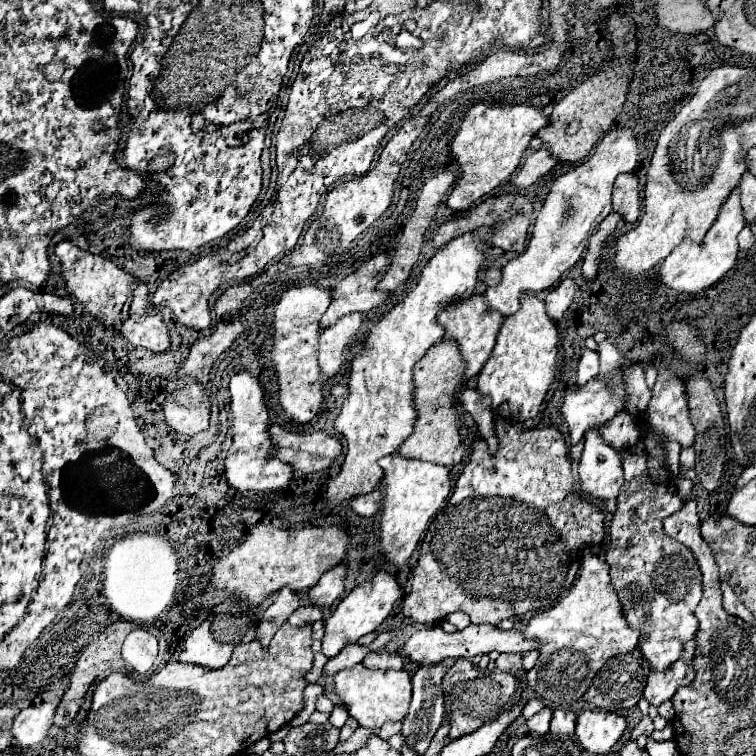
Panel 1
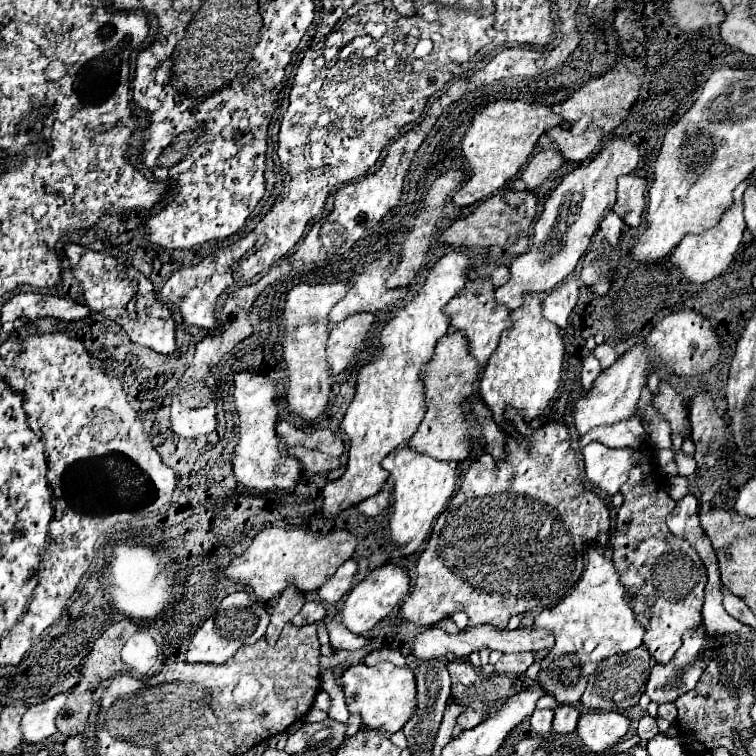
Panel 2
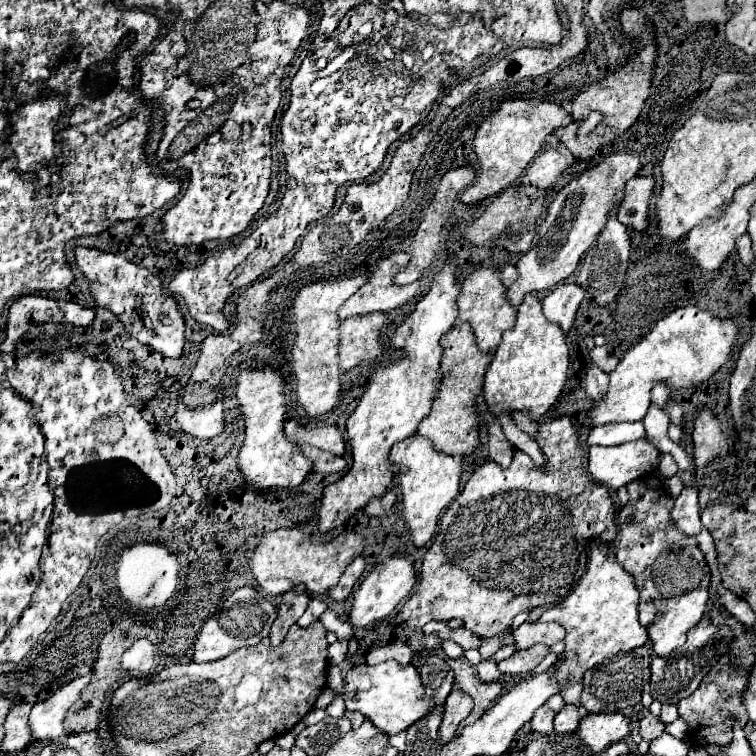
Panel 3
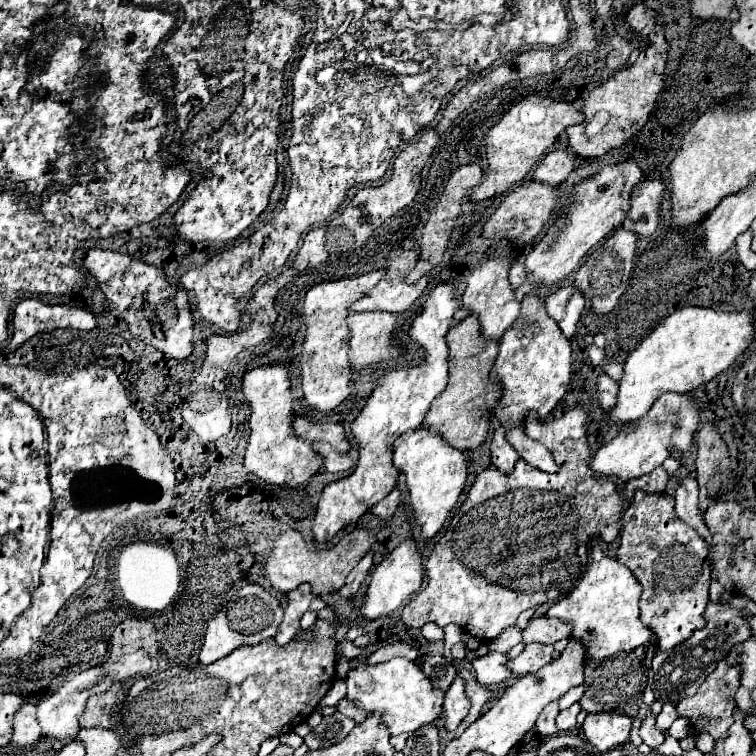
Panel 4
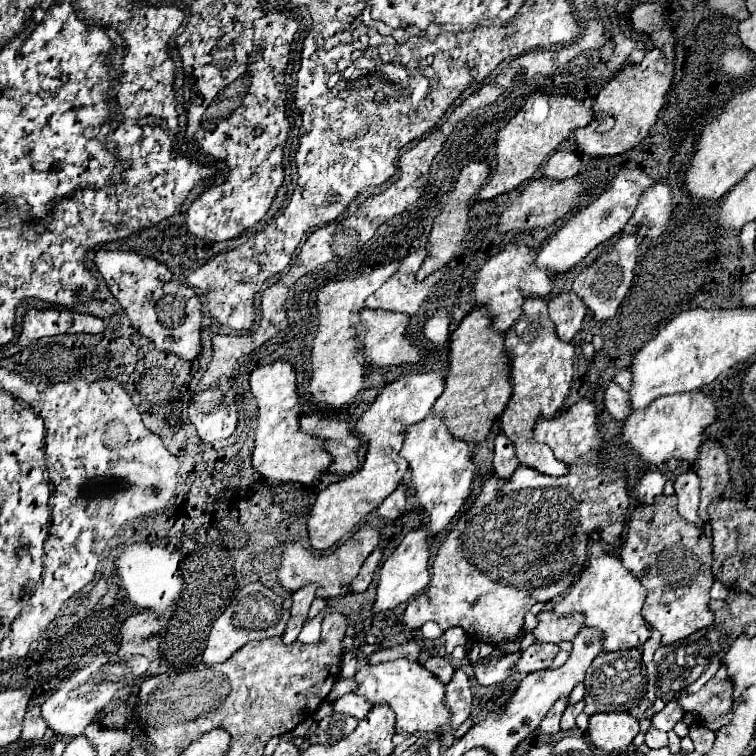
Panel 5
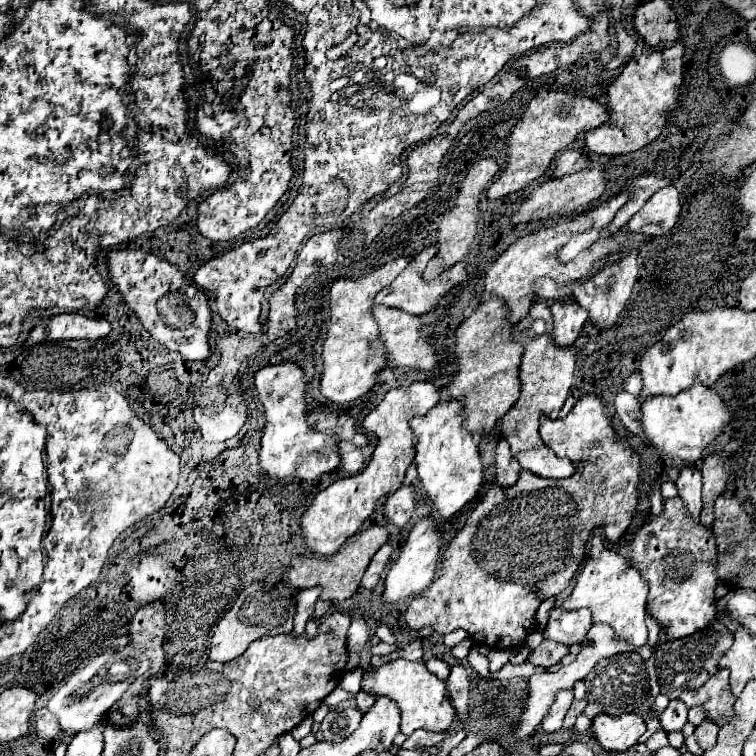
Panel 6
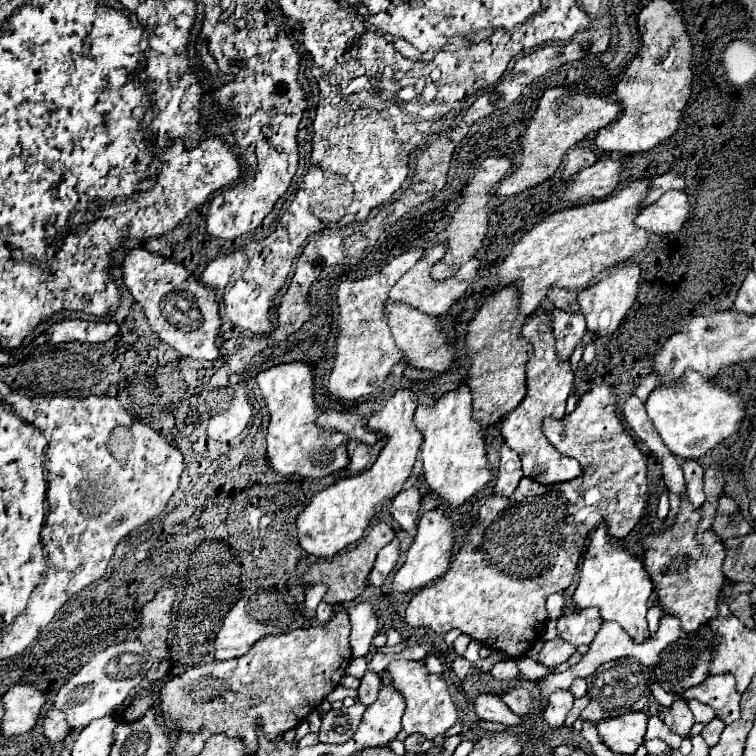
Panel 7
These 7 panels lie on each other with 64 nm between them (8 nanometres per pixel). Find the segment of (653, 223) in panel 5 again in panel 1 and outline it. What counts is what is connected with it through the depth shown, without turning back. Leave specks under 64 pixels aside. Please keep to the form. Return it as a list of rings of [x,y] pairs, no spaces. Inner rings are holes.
[[[620,174],[616,178],[612,210],[628,222],[636,222],[636,218],[640,216],[640,182],[634,174]]]

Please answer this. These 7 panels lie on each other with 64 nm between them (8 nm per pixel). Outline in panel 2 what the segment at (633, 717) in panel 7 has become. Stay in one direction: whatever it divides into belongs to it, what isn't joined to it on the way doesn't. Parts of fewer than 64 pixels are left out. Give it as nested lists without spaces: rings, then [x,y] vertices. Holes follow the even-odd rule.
[[[586,712],[580,716],[576,732],[592,752],[606,752],[626,734],[630,722],[618,712]]]

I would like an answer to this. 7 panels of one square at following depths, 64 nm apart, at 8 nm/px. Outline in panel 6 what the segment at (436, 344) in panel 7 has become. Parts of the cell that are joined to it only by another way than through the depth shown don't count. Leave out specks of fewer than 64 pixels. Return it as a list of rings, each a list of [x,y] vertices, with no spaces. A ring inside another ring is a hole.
[[[374,306],[372,316],[378,322],[380,344],[384,344],[384,356],[386,356],[386,364],[390,368],[396,368],[396,366],[408,366],[414,370],[436,368],[436,352],[428,344],[428,338],[422,334],[422,324],[420,324],[418,316],[412,316],[398,308],[386,308],[386,306]]]

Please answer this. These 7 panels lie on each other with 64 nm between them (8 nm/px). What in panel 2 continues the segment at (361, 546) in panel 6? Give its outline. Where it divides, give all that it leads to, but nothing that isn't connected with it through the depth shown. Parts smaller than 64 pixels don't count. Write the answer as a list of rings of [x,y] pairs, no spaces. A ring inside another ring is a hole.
[[[262,528],[250,542],[250,548],[240,556],[234,556],[224,570],[230,582],[244,586],[244,592],[254,596],[258,602],[266,602],[278,596],[288,584],[302,592],[318,590],[328,576],[336,572],[340,564],[352,558],[356,538],[346,530],[330,530],[328,534],[316,536],[308,530],[286,530],[286,528]]]

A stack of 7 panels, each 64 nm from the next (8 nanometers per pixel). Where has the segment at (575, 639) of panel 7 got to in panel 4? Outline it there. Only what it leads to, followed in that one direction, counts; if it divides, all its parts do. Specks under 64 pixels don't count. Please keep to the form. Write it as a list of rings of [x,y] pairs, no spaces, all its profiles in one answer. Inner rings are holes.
[[[532,618],[528,628],[522,630],[522,642],[524,644],[532,644],[532,642],[554,644],[562,638],[570,638],[570,632],[572,632],[572,626],[564,624],[562,620]]]

